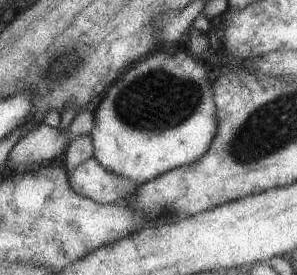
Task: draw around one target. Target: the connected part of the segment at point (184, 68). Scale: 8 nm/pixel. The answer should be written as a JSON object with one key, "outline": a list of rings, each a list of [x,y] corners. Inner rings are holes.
{"outline":[[[160,49],[144,61],[138,61],[94,104],[96,121],[90,135],[96,146],[96,155],[71,170],[64,167],[71,188],[98,203],[116,204],[130,197],[139,184],[156,179],[171,169],[194,163],[208,151],[217,132],[217,107],[211,85],[204,64],[196,54],[179,50],[171,55]]]}

